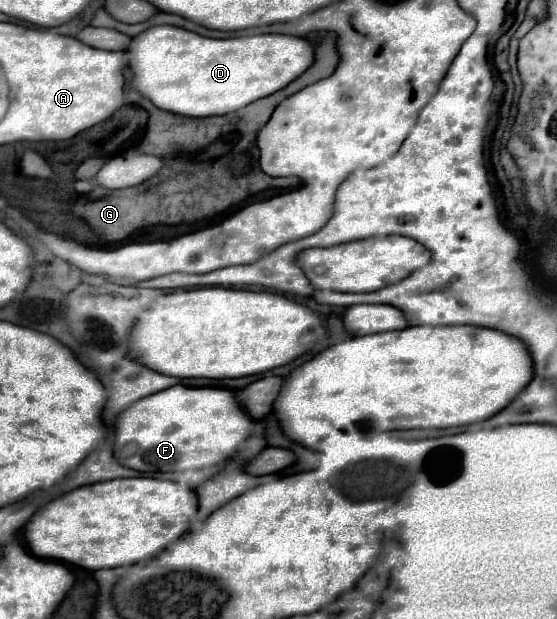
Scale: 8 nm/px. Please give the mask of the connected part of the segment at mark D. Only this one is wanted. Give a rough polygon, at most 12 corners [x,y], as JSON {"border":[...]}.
{"border":[[292,35],[132,37],[132,89],[158,109],[226,115],[300,77]]}

